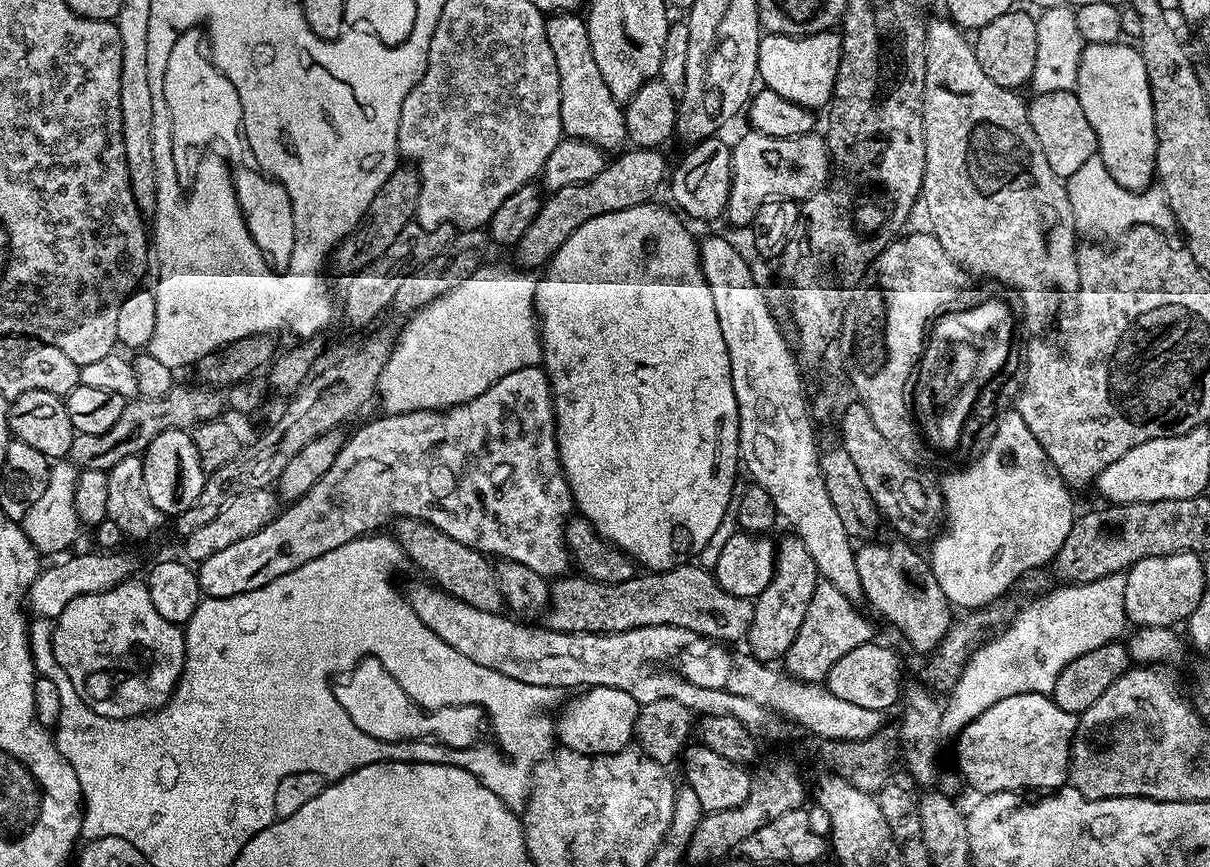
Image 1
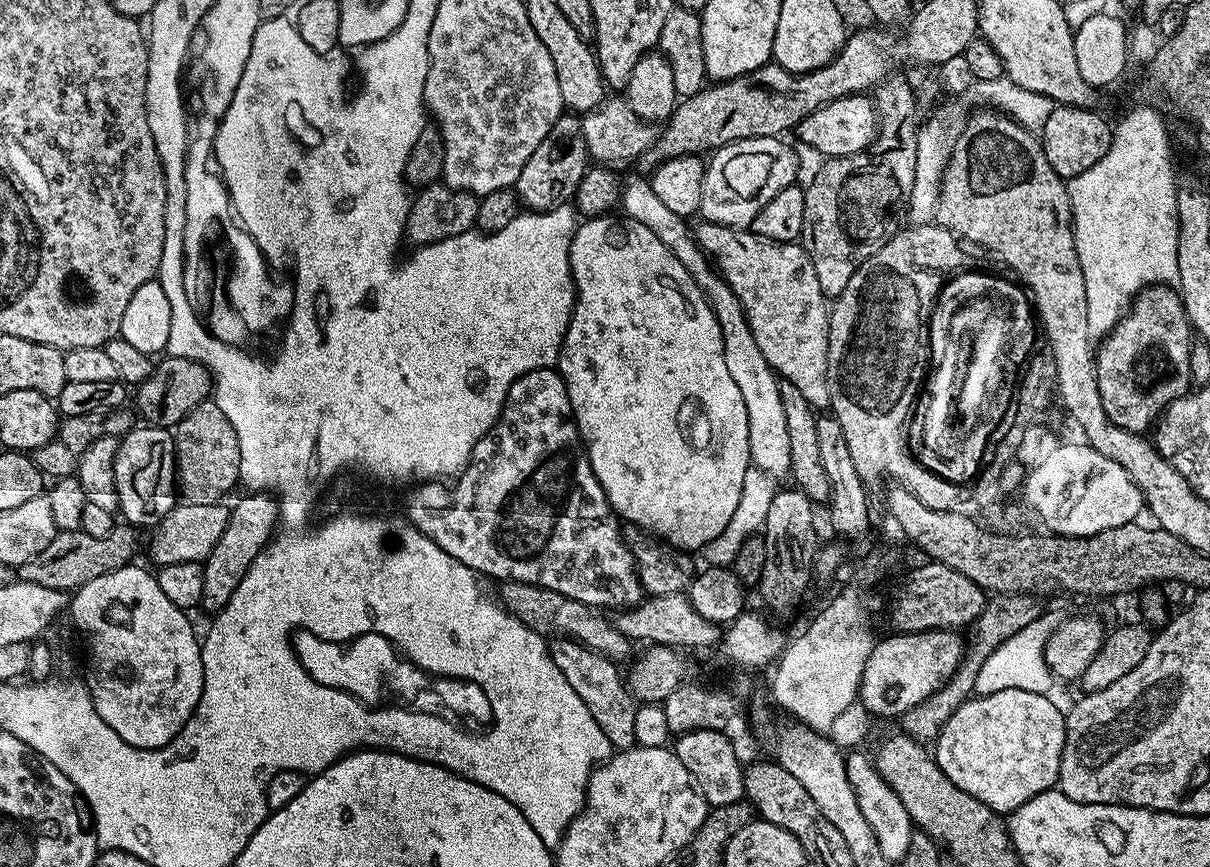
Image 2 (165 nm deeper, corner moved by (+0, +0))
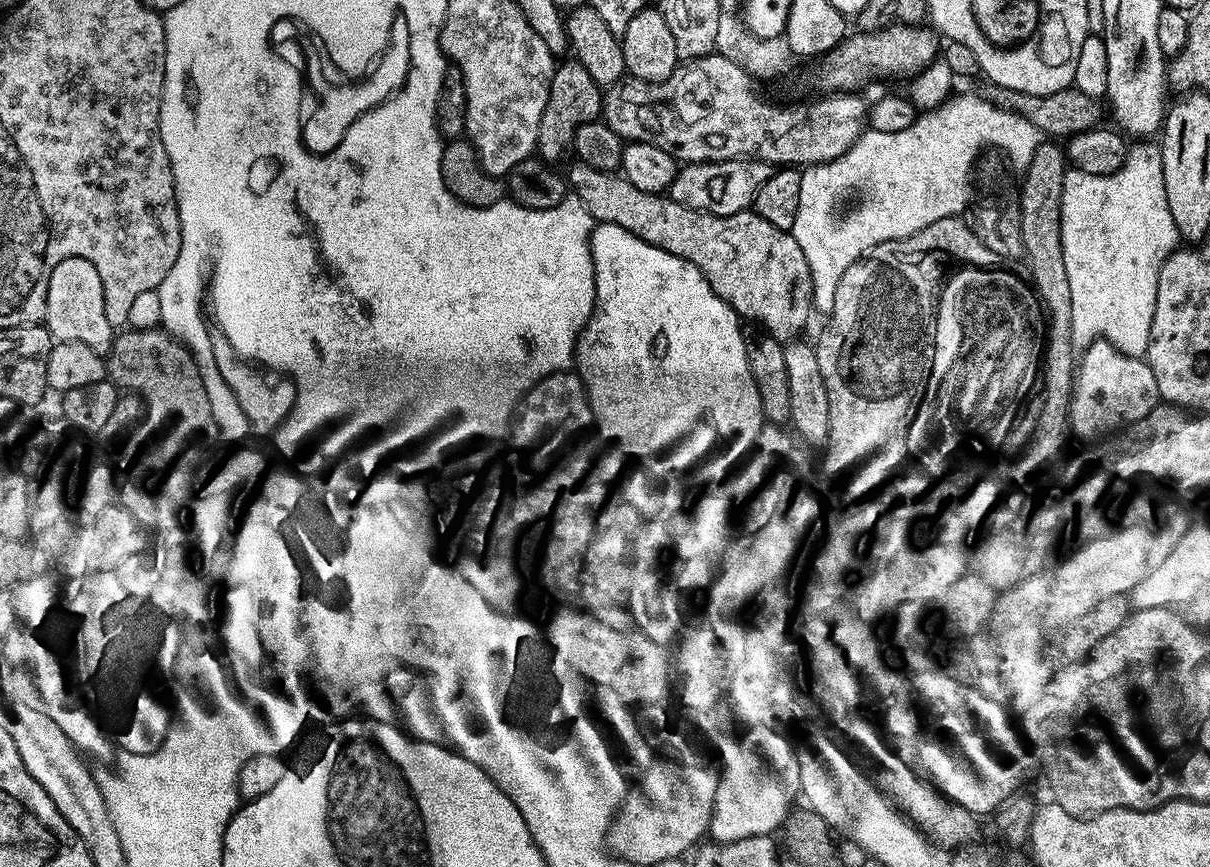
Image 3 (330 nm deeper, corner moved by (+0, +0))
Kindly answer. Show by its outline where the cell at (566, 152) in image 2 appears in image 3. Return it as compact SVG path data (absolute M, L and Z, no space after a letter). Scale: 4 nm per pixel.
M568 58L560 63L555 65L552 74L550 94L546 102L546 110L542 110L542 122L538 126L536 139L536 152L539 159L545 162L557 162L556 160L562 159L564 155L569 155L573 151L576 128L588 121L599 121L602 116L602 89L596 85L594 78L590 78L586 66L582 66L575 58Z

